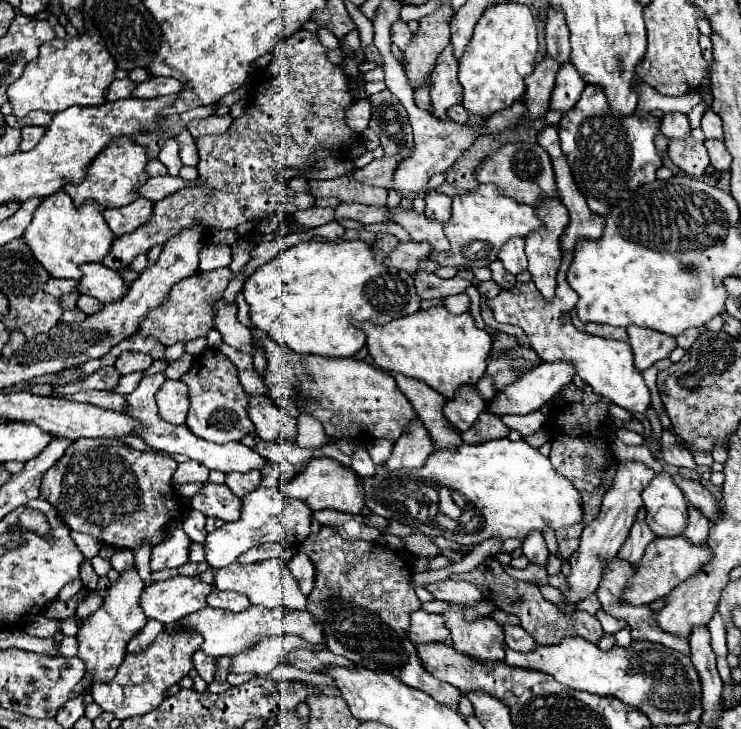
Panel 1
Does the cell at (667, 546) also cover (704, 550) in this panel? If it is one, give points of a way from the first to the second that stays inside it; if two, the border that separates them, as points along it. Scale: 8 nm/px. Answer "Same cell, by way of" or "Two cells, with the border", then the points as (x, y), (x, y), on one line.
Same cell, by way of (682, 547)

